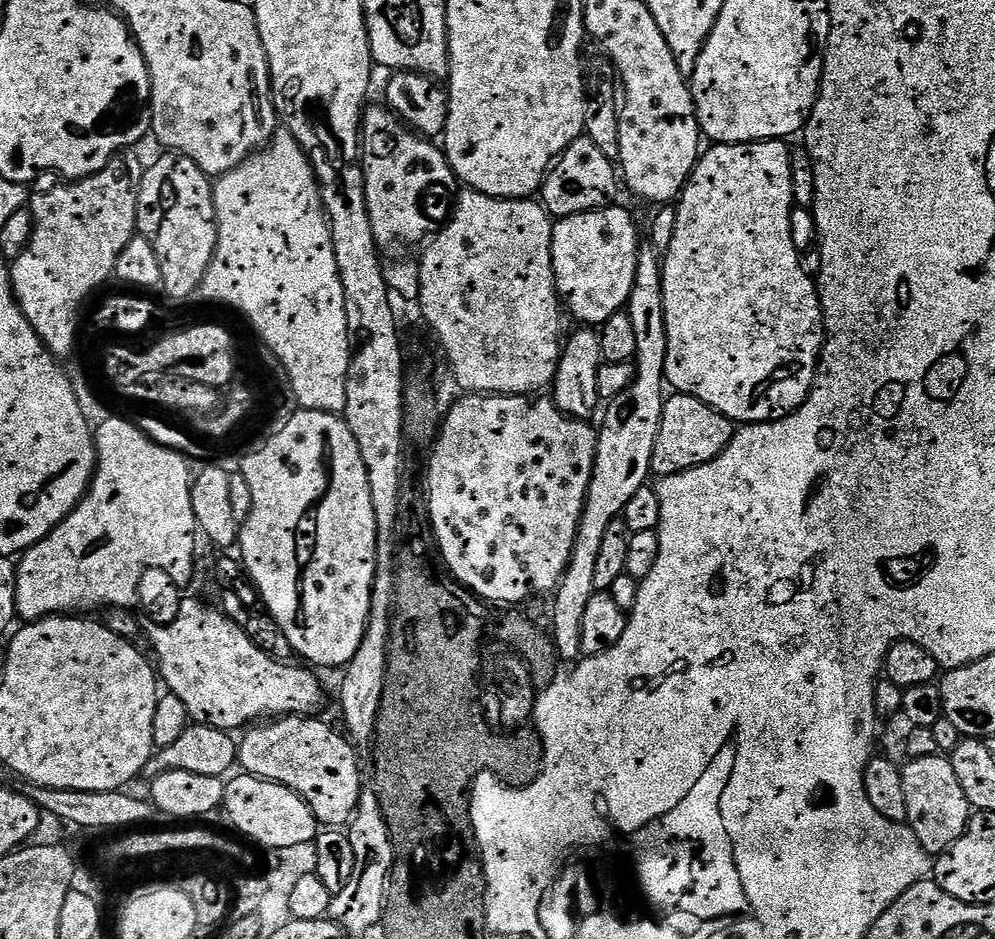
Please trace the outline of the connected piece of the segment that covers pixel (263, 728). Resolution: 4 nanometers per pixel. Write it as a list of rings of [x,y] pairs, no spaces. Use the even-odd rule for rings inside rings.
[[[307,715],[282,716],[249,727],[243,733],[245,736],[239,737],[238,740],[238,764],[249,776],[257,776],[263,780],[281,784],[289,788],[291,792],[296,792],[307,802],[321,825],[344,826],[356,813],[362,789],[360,760],[356,757],[358,752],[343,735],[340,737],[330,725],[316,719],[320,718],[309,718]]]

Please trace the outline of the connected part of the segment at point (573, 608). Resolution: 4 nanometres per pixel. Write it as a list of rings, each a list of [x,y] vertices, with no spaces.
[[[651,246],[641,247],[638,270],[634,274],[634,290],[630,290],[626,311],[634,326],[634,338],[638,341],[634,357],[636,376],[632,384],[622,390],[622,394],[607,401],[608,413],[605,414],[604,421],[598,424],[596,465],[592,471],[590,490],[584,503],[584,513],[580,519],[572,557],[560,579],[560,587],[554,593],[556,601],[552,604],[550,635],[556,643],[556,651],[565,661],[575,661],[581,655],[582,618],[586,614],[590,598],[597,592],[594,573],[598,554],[601,553],[602,538],[605,537],[610,522],[621,519],[626,502],[630,502],[630,498],[634,498],[634,494],[638,494],[638,490],[649,483],[648,476],[653,475],[654,446],[658,442],[660,419],[666,399],[664,367],[668,343],[662,256]]]

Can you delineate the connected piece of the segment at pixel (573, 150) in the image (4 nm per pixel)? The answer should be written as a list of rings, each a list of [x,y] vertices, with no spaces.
[[[583,135],[577,138],[552,165],[552,171],[544,179],[542,203],[553,217],[573,216],[583,212],[593,212],[595,208],[615,205],[620,188],[622,192],[614,160],[602,154],[602,150],[588,135]]]

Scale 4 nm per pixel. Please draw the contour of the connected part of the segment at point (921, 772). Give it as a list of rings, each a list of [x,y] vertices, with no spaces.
[[[937,754],[932,756],[922,756],[916,759],[909,759],[903,765],[902,786],[906,790],[906,810],[908,811],[907,825],[912,833],[922,842],[922,846],[928,855],[935,858],[941,852],[945,852],[968,828],[970,819],[970,805],[966,794],[962,794],[962,785],[958,783],[958,774],[954,774],[954,766],[947,755]]]

